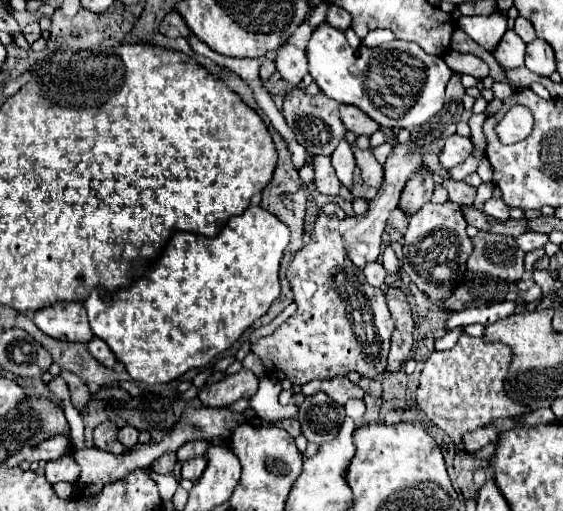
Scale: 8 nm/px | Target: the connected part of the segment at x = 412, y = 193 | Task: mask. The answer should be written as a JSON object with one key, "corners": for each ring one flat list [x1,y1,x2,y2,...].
{"corners":[[420,169,416,175,410,177,410,181,406,183,402,197,400,197,400,211,404,215,414,215,424,203,430,201,430,195,434,191,434,179,432,173,428,173,426,169]]}

